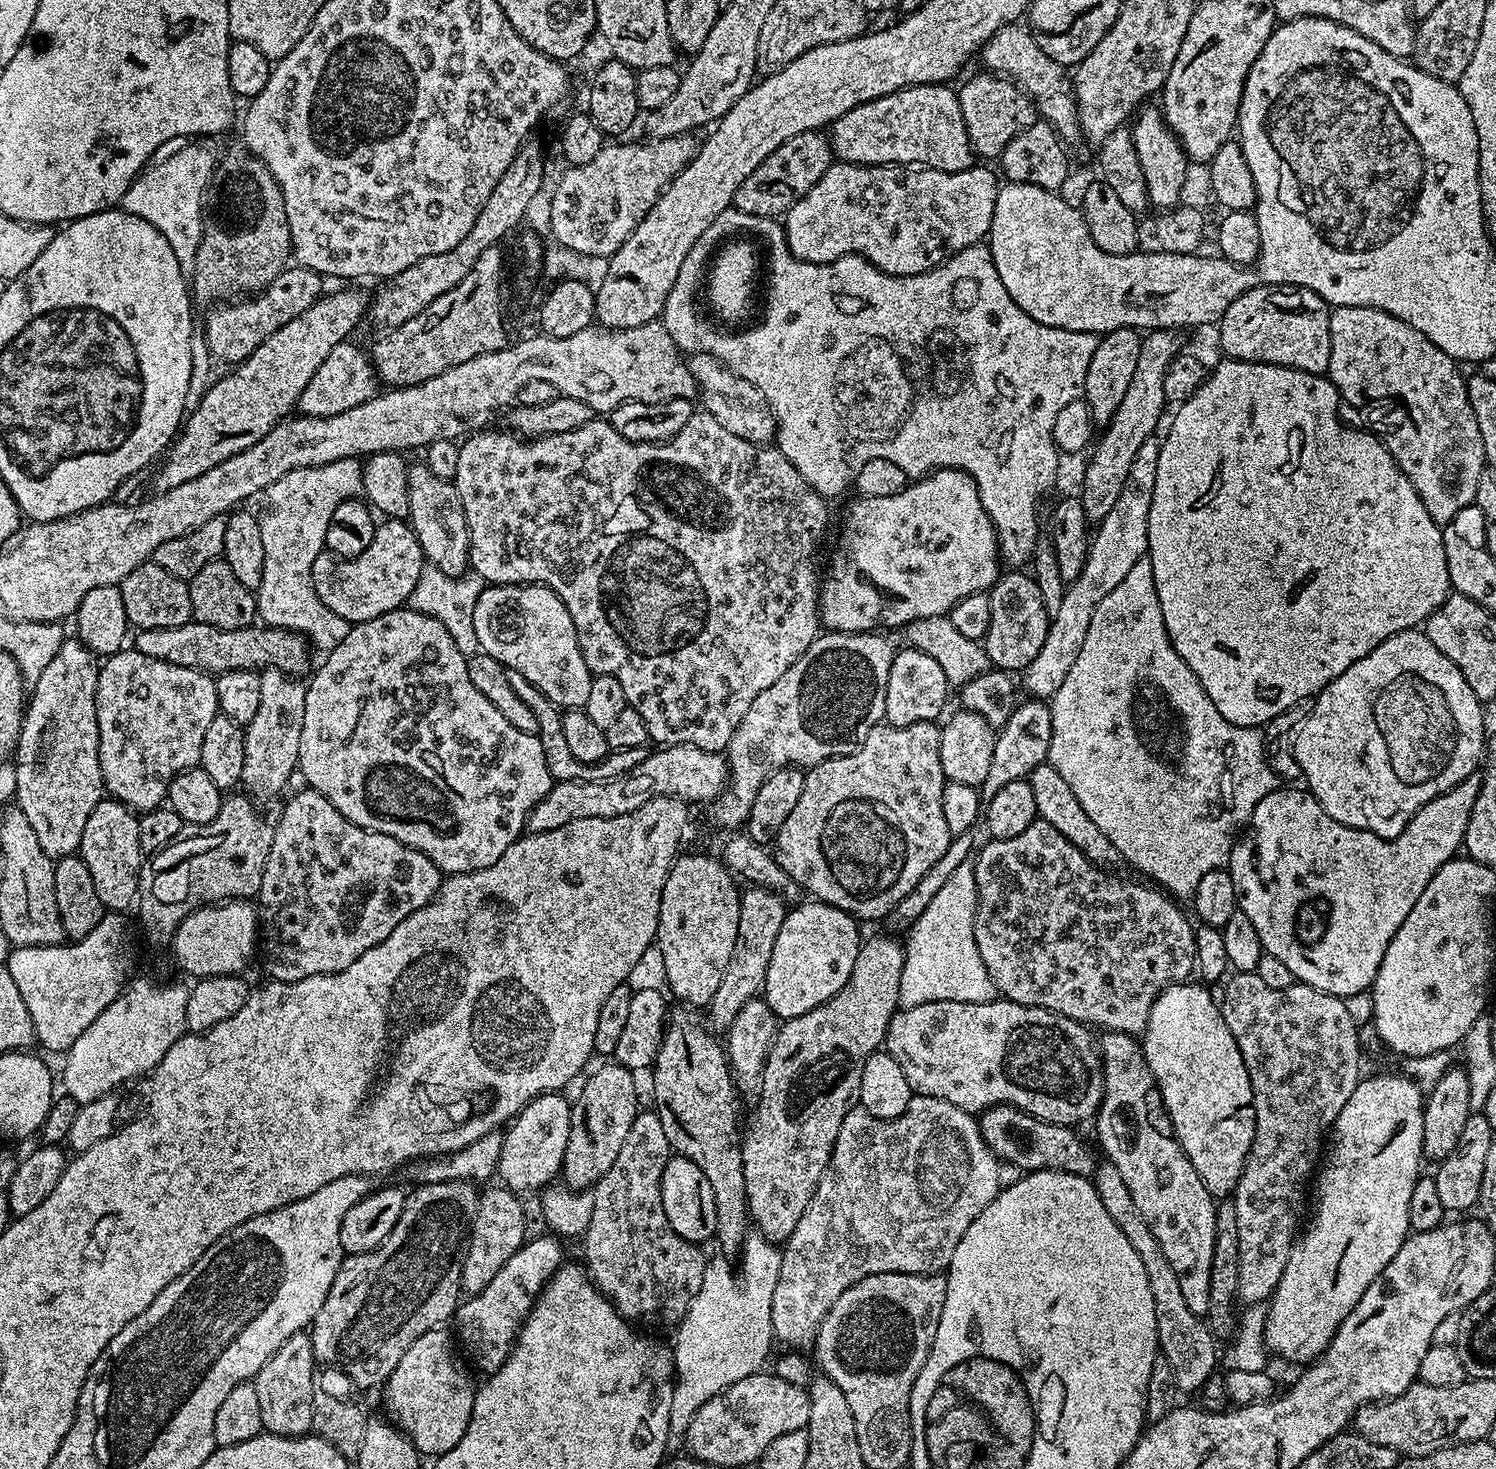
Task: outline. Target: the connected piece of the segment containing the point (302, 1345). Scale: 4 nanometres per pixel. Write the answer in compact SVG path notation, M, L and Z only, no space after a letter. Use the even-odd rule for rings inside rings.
M307 1331L295 1332L286 1343L262 1366L254 1378L258 1390L258 1402L262 1409L262 1426L264 1432L274 1436L307 1436L312 1432L312 1377L318 1371L318 1361L312 1353L312 1337Z

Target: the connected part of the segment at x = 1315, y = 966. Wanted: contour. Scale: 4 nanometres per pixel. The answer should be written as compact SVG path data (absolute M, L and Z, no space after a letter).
M1470 775L1462 783L1453 786L1449 792L1443 792L1441 796L1435 796L1433 800L1426 802L1426 806L1422 806L1413 814L1412 821L1405 826L1402 834L1398 834L1398 838L1393 840L1383 840L1381 836L1376 836L1372 832L1351 828L1330 818L1330 814L1326 814L1326 810L1322 810L1322 806L1312 797L1311 792L1303 787L1300 787L1301 789L1296 787L1300 786L1280 786L1276 791L1266 794L1266 798L1262 798L1262 802L1258 802L1258 806L1254 806L1254 814L1246 825L1246 831L1232 845L1232 853L1228 859L1226 871L1234 882L1236 903L1239 909L1244 911L1246 918L1250 918L1250 922L1254 922L1254 930L1258 930L1258 938L1262 942L1265 953L1280 959L1296 975L1297 981L1306 982L1312 988L1341 998L1356 996L1359 992L1367 993L1378 974L1378 966L1382 966L1382 958L1386 954L1386 946L1390 942L1390 938L1394 938L1398 926L1402 926L1402 922L1406 922L1406 914L1410 914L1410 910L1414 910L1414 902L1418 902L1418 898L1422 898L1422 890L1426 890L1426 882L1430 882L1430 878L1434 878L1436 871L1461 851L1466 834L1466 822L1470 820L1470 810L1474 808L1474 798L1478 798L1480 776Z

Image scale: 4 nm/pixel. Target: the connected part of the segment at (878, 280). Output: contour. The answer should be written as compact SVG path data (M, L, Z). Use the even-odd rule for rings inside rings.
M735 206L727 208L724 213L726 232L718 236L712 243L712 248L709 248L706 263L701 269L701 278L696 280L696 288L692 292L692 308L696 308L696 316L700 316L700 320L704 320L712 332L718 333L717 336L704 336L704 352L719 360L734 375L753 383L767 398L779 420L779 450L792 463L794 470L806 478L815 492L825 498L833 498L832 496L842 495L847 488L851 489L855 485L858 470L862 470L862 466L874 458L886 458L894 462L894 466L902 466L909 478L926 476L938 468L957 468L978 486L982 508L996 527L1001 561L1010 566L1023 565L1020 564L1023 560L1031 561L1037 539L1041 535L1040 528L1036 525L1036 511L1040 508L1040 499L1051 490L1062 459L1052 433L1054 422L1069 402L1079 400L1084 395L1086 370L1090 370L1090 358L1094 358L1097 333L1071 332L1065 328L1046 326L1030 318L1030 314L1026 314L1026 310L1022 310L1018 302L1006 294L1006 286L1002 286L1002 278L998 278L998 270L994 266L992 249L983 243L972 244L929 272L913 276L891 276L881 268L875 268L864 256L843 256L829 264L812 264L809 268L800 268L800 272L784 272L784 276L796 276L796 280L783 280L782 284L772 264L774 250L763 246L768 241L768 231L773 228L773 221L766 216L746 214ZM776 282L780 288L784 288L784 292L788 292L784 300L774 300Z

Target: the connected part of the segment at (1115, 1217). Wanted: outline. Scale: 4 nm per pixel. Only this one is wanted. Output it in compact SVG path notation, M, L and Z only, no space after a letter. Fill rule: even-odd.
M1101 1163L1096 1171L1096 1193L1102 1198L1102 1206L1115 1223L1116 1228L1122 1230L1124 1237L1129 1239L1130 1246L1138 1253L1138 1258L1145 1267L1146 1278L1149 1279L1150 1294L1154 1297L1154 1316L1157 1345L1160 1354L1169 1362L1179 1393L1197 1393L1206 1379L1215 1375L1218 1368L1220 1352L1217 1341L1210 1331L1207 1321L1190 1310L1179 1289L1178 1278L1171 1269L1166 1254L1162 1251L1161 1243L1151 1233L1146 1220L1138 1211L1134 1198L1130 1195L1122 1174L1113 1164Z

